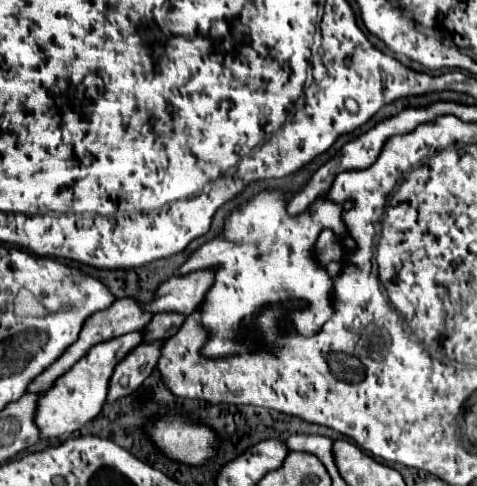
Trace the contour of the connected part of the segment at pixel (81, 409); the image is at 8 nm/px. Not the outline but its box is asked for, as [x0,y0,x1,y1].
[36,331,142,437]

